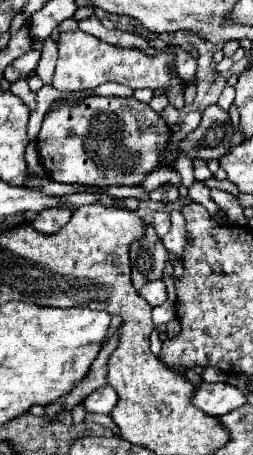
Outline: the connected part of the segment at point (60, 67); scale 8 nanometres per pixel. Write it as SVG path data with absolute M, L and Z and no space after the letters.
M62 31L58 37L58 63L56 73L52 77L52 87L58 91L82 91L82 89L94 89L102 83L114 81L128 85L132 89L158 89L170 87L172 77L178 79L176 73L172 73L168 67L174 63L174 55L168 51L158 51L156 57L144 55L140 49L122 49L108 43L98 41L94 35L76 31Z

